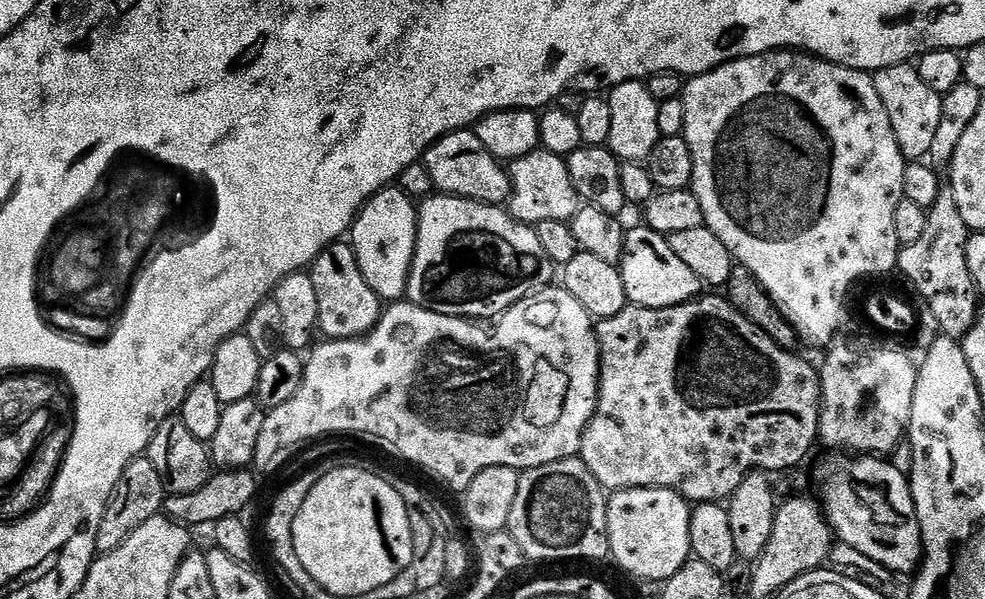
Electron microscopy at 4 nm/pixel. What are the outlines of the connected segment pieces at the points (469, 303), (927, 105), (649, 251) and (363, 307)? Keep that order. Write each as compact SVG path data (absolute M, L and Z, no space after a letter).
M432 194L424 205L419 205L416 253L406 293L407 299L413 304L434 310L438 314L488 322L510 310L510 306L518 301L549 287L553 283L552 271L552 259L546 254L546 250L542 250L542 242L538 242L535 227L513 220L503 207L443 194Z
M911 63L882 68L872 76L872 81L878 90L878 98L882 98L882 106L886 106L886 114L890 114L890 126L898 138L905 161L923 161L927 157L924 155L935 146L940 127L946 123L944 97L922 82L918 70Z
M629 227L624 233L624 256L619 265L622 286L626 286L629 305L638 308L669 308L697 299L702 292L702 282L674 250L670 250L668 236L653 228Z
M348 242L329 244L327 250L310 266L314 290L318 293L315 308L320 319L319 331L330 340L354 340L368 335L380 320L382 301L365 282L362 270Z

